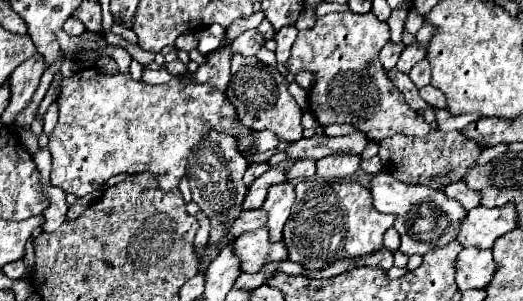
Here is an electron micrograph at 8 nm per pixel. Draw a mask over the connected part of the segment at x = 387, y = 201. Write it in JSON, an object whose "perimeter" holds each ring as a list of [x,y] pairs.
{"perimeter":[[[386,170],[378,172],[370,180],[370,194],[374,208],[384,212],[384,214],[394,214],[396,222],[394,228],[398,230],[402,244],[400,250],[404,254],[424,254],[430,248],[444,246],[452,242],[458,234],[458,224],[466,216],[466,210],[456,202],[444,196],[440,190],[432,190],[428,186],[414,186],[414,184],[404,184],[394,180]]]}

